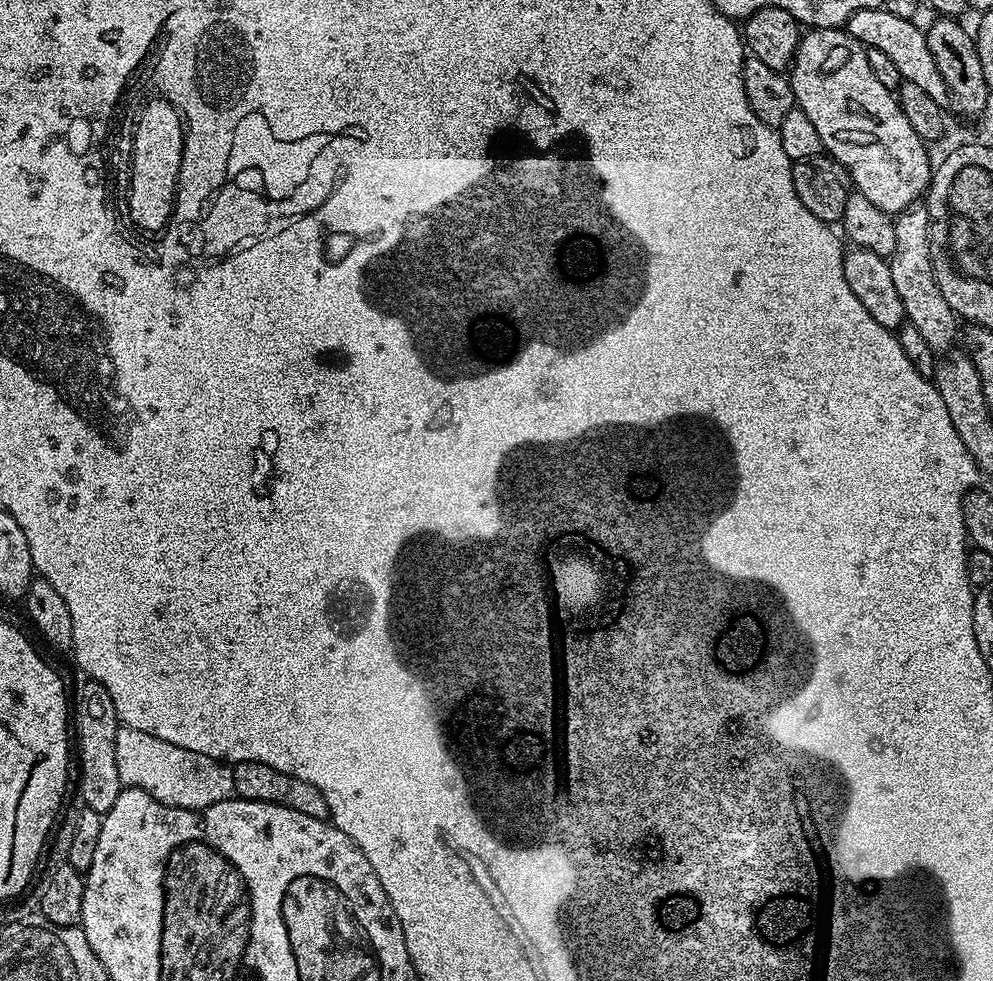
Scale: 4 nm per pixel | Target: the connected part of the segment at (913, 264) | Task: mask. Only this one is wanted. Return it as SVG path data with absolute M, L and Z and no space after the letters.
M924 202L911 204L906 210L895 213L894 219L894 254L888 260L888 265L898 296L902 300L905 319L918 330L933 352L947 353L955 347L959 323L956 313L950 309L949 302L943 297L937 279L934 278L934 266L930 258L928 205Z

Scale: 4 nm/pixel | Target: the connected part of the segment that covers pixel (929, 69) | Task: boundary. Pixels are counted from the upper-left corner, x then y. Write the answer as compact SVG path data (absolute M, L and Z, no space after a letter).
M881 6L855 12L849 18L846 30L865 48L873 48L889 56L894 61L901 81L915 82L921 90L926 90L926 94L930 94L930 98L941 99L945 86L938 74L938 66L934 66L934 58L928 49L928 38L923 27L919 28L911 19L898 17Z

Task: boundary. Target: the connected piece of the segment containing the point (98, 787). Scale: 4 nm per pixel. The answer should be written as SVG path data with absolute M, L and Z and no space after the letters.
M90 679L83 683L80 697L74 700L74 744L80 747L80 796L84 799L83 807L103 814L114 806L122 787L118 778L118 758L114 758L118 721L106 686Z

